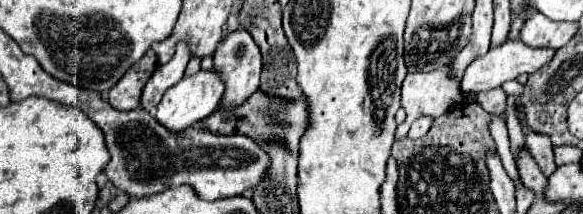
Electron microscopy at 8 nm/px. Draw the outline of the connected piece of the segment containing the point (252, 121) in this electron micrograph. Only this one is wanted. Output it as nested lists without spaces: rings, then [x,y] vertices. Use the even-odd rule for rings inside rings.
[[[260,90],[256,94],[252,94],[248,98],[248,102],[244,106],[240,106],[238,110],[232,112],[224,112],[224,114],[212,114],[204,120],[204,126],[214,132],[214,134],[244,134],[250,138],[262,138],[262,140],[286,140],[286,146],[290,150],[298,150],[298,140],[304,134],[306,126],[308,126],[308,108],[304,98],[298,102],[282,102],[278,98],[270,98],[266,94],[262,94]]]

